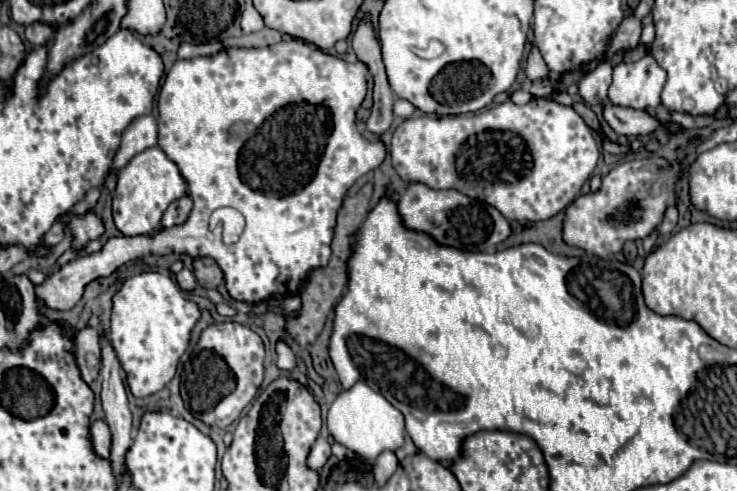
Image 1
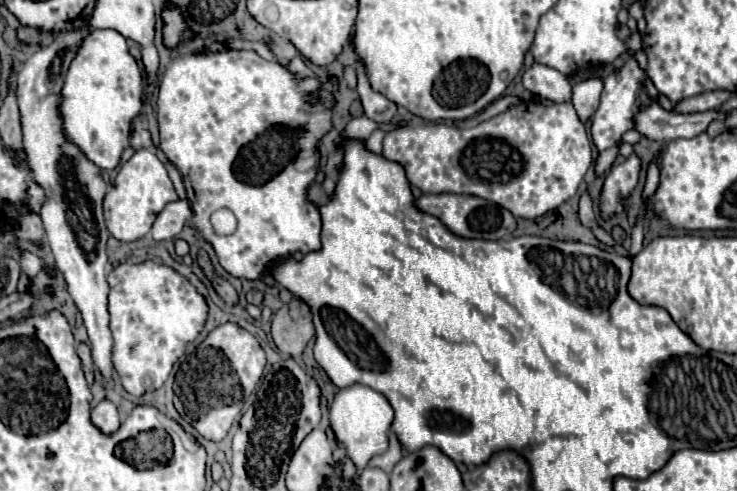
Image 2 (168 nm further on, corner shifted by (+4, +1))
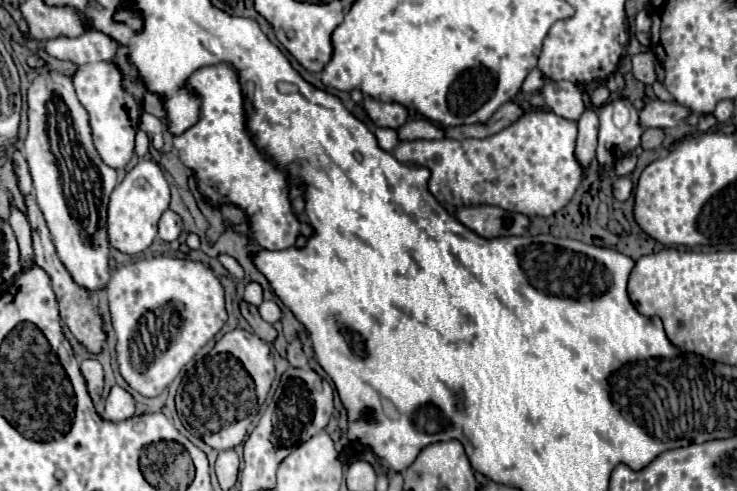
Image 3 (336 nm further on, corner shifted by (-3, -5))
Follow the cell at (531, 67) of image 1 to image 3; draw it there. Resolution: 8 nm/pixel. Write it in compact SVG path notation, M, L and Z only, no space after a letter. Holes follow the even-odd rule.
M546 80L540 94L554 114L568 120L578 120L586 108L582 102L582 92L568 80Z

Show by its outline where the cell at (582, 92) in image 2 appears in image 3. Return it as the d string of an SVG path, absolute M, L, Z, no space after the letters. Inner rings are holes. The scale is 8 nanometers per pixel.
M586 108L578 120L578 142L576 142L576 158L584 168L596 154L596 136L598 136L598 112L594 108Z

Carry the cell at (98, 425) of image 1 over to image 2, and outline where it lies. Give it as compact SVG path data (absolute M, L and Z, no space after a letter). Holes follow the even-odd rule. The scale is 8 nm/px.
M109 398L101 400L101 402L91 410L91 422L93 422L99 430L103 430L105 434L115 432L115 430L119 428L119 424L121 424L121 416L119 416L117 404L115 404L113 400L109 400Z

